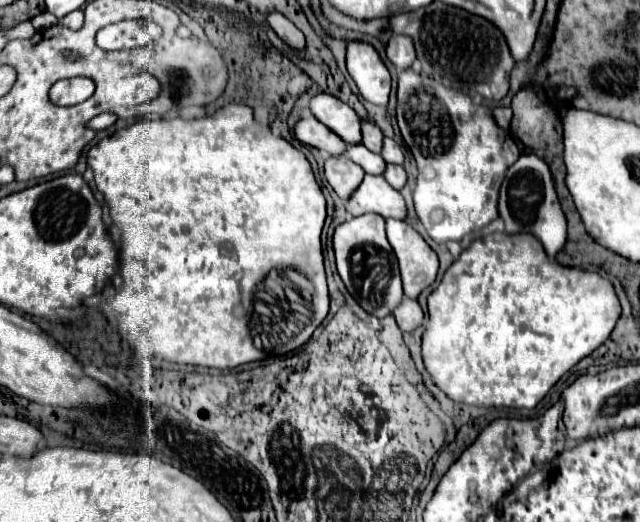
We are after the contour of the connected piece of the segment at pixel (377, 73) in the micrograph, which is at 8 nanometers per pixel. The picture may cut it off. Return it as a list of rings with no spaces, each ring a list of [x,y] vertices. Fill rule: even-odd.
[[[358,41],[348,43],[346,65],[360,95],[372,105],[386,107],[390,95],[390,73],[374,47]]]

